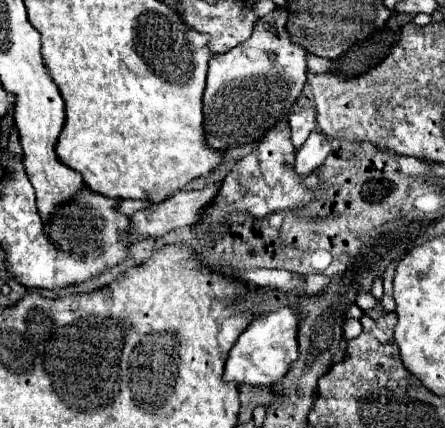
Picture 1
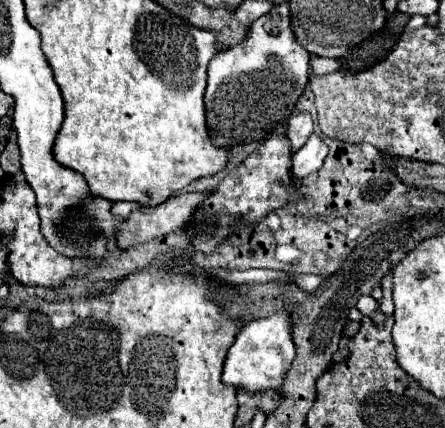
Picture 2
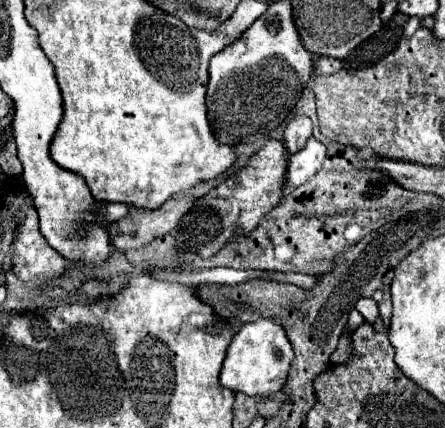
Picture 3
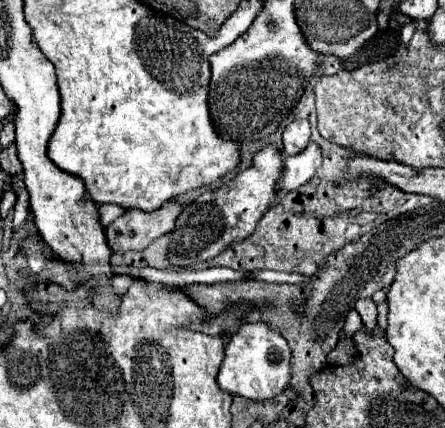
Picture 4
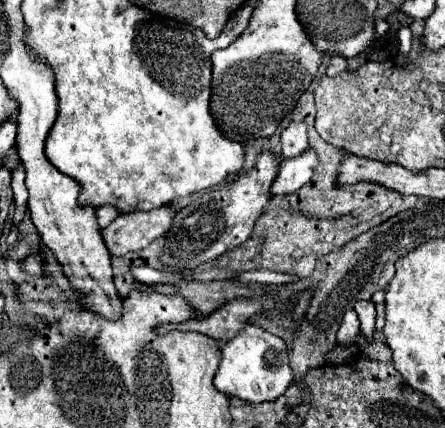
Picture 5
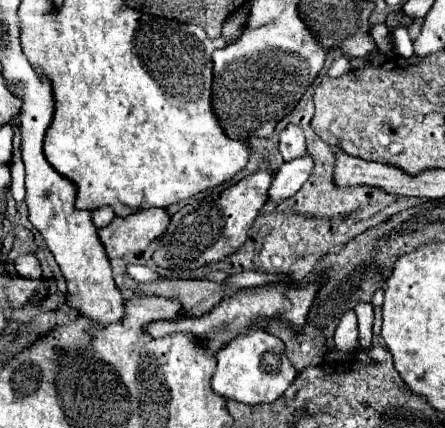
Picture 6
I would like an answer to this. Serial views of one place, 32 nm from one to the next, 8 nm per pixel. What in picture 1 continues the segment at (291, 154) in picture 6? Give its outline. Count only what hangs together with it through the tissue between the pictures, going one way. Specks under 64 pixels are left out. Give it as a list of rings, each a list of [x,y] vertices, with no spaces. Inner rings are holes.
[[[310,106],[296,108],[288,120],[290,120],[290,128],[292,128],[292,144],[296,148],[300,148],[306,142],[308,134],[316,128],[316,110]]]

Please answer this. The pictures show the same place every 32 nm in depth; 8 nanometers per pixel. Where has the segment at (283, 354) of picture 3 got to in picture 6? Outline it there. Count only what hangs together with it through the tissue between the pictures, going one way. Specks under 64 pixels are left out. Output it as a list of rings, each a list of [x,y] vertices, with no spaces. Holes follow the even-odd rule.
[[[248,328],[246,334],[236,336],[218,352],[218,366],[212,376],[212,390],[228,400],[238,400],[254,406],[280,398],[294,378],[296,370],[284,354],[284,342],[264,332],[262,328]]]

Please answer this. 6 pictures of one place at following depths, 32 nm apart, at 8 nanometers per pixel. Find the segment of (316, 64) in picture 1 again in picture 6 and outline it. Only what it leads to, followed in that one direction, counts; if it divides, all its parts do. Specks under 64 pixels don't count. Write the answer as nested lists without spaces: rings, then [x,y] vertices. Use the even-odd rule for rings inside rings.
[[[340,56],[340,58],[336,58],[336,60],[332,62],[332,66],[328,68],[328,76],[342,76],[342,74],[346,74],[348,70],[350,70],[348,58]]]

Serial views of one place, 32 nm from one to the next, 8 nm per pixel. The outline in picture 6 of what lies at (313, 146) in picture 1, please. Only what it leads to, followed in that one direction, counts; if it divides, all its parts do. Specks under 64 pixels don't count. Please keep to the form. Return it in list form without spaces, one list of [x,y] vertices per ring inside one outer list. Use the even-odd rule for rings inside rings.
[[[308,154],[296,160],[284,162],[272,180],[272,186],[268,190],[268,202],[280,204],[282,200],[294,196],[308,180],[310,174],[312,174],[312,156]]]

